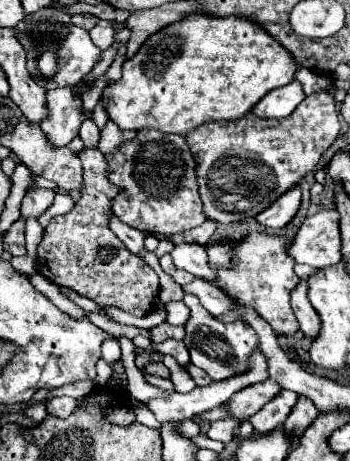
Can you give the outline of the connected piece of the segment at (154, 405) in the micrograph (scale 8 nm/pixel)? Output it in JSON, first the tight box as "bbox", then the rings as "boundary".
{"bbox":[145,350,267,424],"boundary":[[[255,350],[255,354],[251,356],[251,368],[249,372],[245,374],[239,374],[239,376],[233,376],[229,380],[223,380],[223,382],[213,382],[209,386],[197,386],[195,390],[187,392],[187,394],[179,394],[179,392],[173,392],[169,394],[167,398],[151,398],[145,402],[145,406],[155,414],[155,418],[161,422],[161,424],[167,424],[167,422],[183,422],[187,418],[191,418],[193,414],[199,414],[199,412],[205,412],[205,410],[211,410],[213,406],[219,406],[219,404],[225,404],[227,398],[231,398],[235,392],[239,392],[241,388],[245,386],[251,386],[255,382],[263,382],[267,380],[267,362],[265,362],[265,356],[261,354],[261,350]]]}

